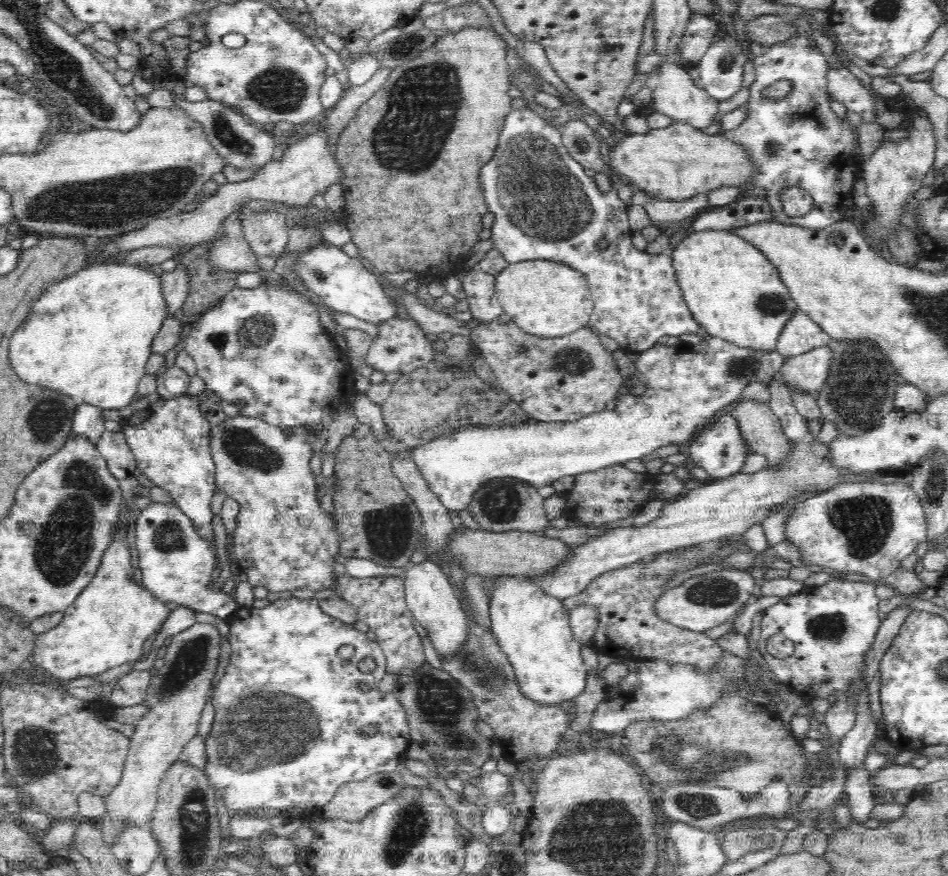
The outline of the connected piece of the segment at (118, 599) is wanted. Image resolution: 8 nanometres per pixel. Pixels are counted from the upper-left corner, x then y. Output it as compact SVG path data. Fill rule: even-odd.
M134 506L121 508L115 535L90 584L67 606L60 624L36 638L31 652L35 664L62 681L96 676L109 668L137 661L145 653L142 650L144 642L162 630L162 623L172 610L171 605L133 580L126 523L128 513L122 513L130 510L134 510Z

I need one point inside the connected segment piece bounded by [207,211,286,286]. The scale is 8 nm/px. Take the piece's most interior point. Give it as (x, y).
(231, 252)

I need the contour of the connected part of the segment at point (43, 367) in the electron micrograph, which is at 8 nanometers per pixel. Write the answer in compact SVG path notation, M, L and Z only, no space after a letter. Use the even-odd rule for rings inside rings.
M102 261L48 287L9 340L9 360L20 381L46 386L104 410L133 404L152 354L151 344L167 317L158 269Z

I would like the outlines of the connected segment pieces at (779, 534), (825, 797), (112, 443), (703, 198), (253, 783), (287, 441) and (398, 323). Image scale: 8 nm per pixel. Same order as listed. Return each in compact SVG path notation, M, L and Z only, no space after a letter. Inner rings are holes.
M815 492L798 494L794 500L788 500L784 505L775 506L775 509L761 522L768 547L774 546L785 539L784 526L786 526L786 522L788 522L788 518L790 518L790 514L792 514L792 510L796 508L796 505L814 496Z
M837 764L830 778L824 779L819 786L810 787L806 796L799 802L799 810L821 810L836 802L836 798L845 790L847 770Z
M106 431L96 445L114 478L128 478L137 468L136 459L122 432Z
M700 194L688 200L669 201L652 198L643 205L652 222L674 222L701 213L707 207L707 194Z
M279 599L269 603L263 608L239 607L239 609L226 618L230 632L227 640L231 646L230 666L225 667L217 685L213 688L211 703L215 708L215 720L212 729L205 740L205 751L207 754L207 765L204 774L208 778L209 785L216 791L221 790L223 802L226 804L226 812L229 815L238 814L246 816L250 808L270 809L272 816L280 816L291 821L306 822L310 828L316 827L323 821L323 808L334 798L340 786L349 782L356 782L381 772L392 772L397 770L398 764L405 759L406 750L412 742L408 717L404 707L398 702L395 695L382 693L378 689L380 680L384 678L387 665L385 654L378 642L372 642L366 634L358 631L355 625L350 625L338 620L320 608L317 599ZM344 644L352 644L355 648L355 655L351 661L344 661L337 655L337 650ZM364 658L373 658L376 668L372 672L362 672L358 669L358 662ZM360 682L367 683L367 691L359 689ZM374 726L376 732L372 736L364 736L362 728Z
M234 416L234 418L227 417L224 422L210 428L209 450L213 461L215 462L215 483L227 498L234 500L240 504L240 512L236 518L236 530L233 532L233 555L238 560L238 568L245 572L248 576L247 581L253 586L263 586L270 592L282 592L284 590L298 590L298 588L308 588L314 593L318 590L333 588L336 575L333 571L335 565L334 556L339 552L339 532L334 525L332 513L327 515L327 512L321 507L321 499L316 497L318 485L315 481L316 476L309 467L312 453L316 450L317 445L313 441L302 441L296 436L290 435L289 431L277 428L264 423L260 418Z
M405 316L392 317L377 325L377 337L373 338L369 352L364 356L365 363L374 371L385 374L399 372L403 375L435 362L436 348L432 341L426 339L426 333L414 319L406 319Z

